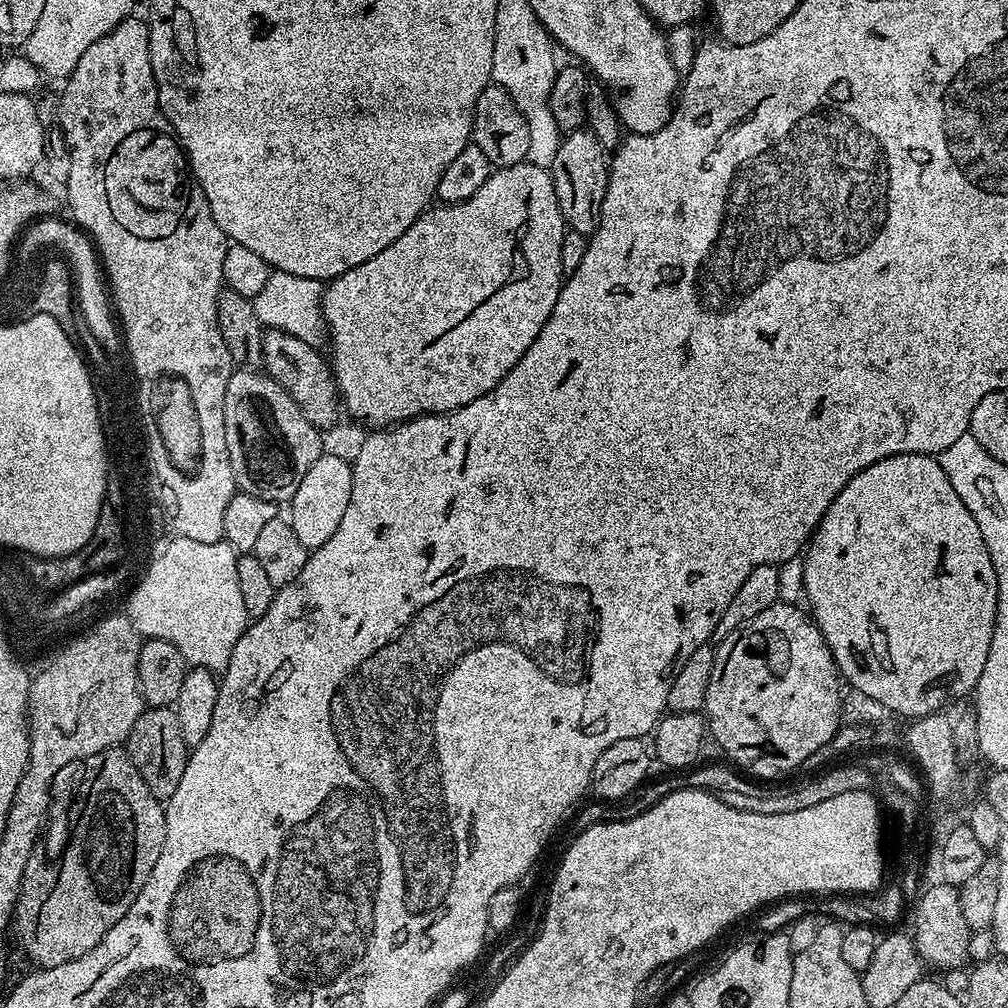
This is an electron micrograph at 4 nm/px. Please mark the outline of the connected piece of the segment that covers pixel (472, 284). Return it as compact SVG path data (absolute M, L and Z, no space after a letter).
M527 162L521 164L497 167L478 186L470 198L457 204L441 203L439 206L429 207L417 220L412 223L386 250L378 250L374 258L366 258L354 270L346 270L346 274L335 276L323 289L320 306L323 321L326 325L326 336L332 339L332 356L330 352L330 367L336 378L336 387L340 393L340 402L345 413L348 412L356 420L364 424L372 424L373 429L379 430L394 424L402 424L412 420L415 416L437 416L443 412L457 412L462 406L474 402L474 398L482 398L530 350L530 342L538 338L542 326L546 326L546 318L554 310L558 302L560 285L564 283L566 274L562 270L562 238L566 231L564 215L558 206L558 194L554 194L552 174L547 168L539 168Z

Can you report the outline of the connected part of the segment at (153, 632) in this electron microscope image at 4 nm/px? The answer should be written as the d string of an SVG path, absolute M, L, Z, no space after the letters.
M224 540L205 545L192 541L173 544L133 596L132 617L142 629L141 637L170 642L182 654L184 663L193 668L223 673L238 638L250 623L238 587L237 555Z

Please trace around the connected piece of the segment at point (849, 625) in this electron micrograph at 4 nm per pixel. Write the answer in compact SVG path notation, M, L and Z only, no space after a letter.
M898 454L890 458L882 458L882 462L874 462L874 466L866 466L830 502L826 514L816 531L812 533L803 553L804 590L808 600L810 615L820 627L826 646L832 652L836 667L841 677L848 680L853 689L869 695L883 706L888 706L896 716L919 718L931 712L941 711L951 700L960 700L975 689L978 678L982 678L982 670L986 666L986 654L990 654L990 638L994 638L996 625L996 607L998 606L998 578L994 574L994 562L990 562L990 550L986 542L982 542L982 530L978 530L978 522L974 522L974 514L966 510L966 502L958 498L954 486L950 486L950 478L946 478L946 470L942 470L936 456L922 454Z

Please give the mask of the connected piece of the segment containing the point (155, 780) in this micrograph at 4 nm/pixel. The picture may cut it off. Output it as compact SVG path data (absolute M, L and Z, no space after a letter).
M145 707L138 722L134 722L134 730L130 730L126 751L138 774L142 774L150 794L154 794L154 798L161 802L167 802L174 794L174 790L178 790L178 782L182 782L182 770L186 770L190 751L188 743L182 738L175 707Z

